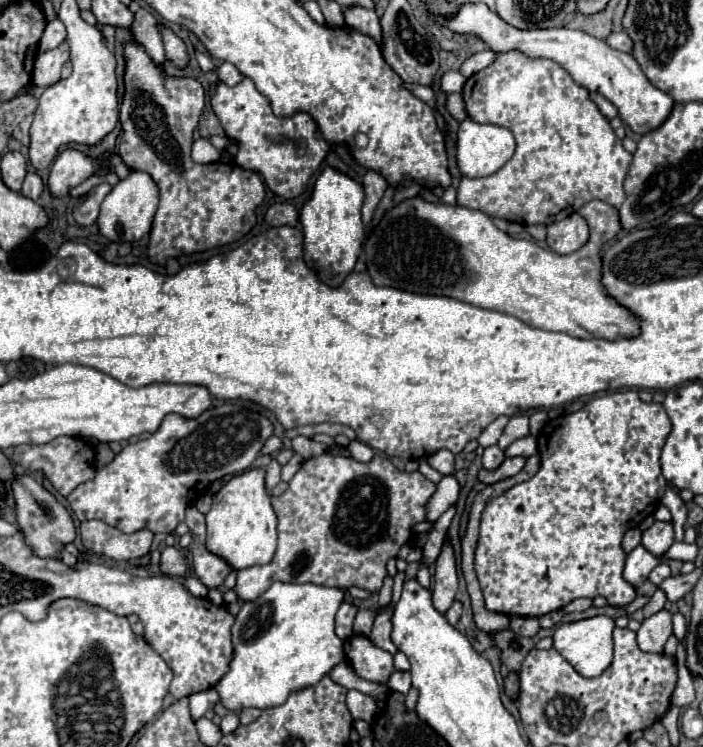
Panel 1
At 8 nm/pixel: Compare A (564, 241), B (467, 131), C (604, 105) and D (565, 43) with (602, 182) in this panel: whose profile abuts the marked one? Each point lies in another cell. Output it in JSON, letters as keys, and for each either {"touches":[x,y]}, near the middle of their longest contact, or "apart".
{"A":{"touches":[562,218]},"B":{"touches":[511,155]},"C":{"touches":[597,107]},"D":{"touches":[551,60]}}

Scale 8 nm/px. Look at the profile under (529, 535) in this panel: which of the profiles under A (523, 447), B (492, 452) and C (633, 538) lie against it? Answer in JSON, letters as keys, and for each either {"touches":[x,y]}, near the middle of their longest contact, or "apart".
{"A":{"touches":[536,444]},"B":"apart","C":{"touches":[623,537]}}

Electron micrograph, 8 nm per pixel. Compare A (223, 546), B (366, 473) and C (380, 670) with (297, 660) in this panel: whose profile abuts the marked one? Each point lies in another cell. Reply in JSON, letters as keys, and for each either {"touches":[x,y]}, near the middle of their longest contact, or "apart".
{"A":"apart","B":{"touches":[292,582]},"C":{"touches":[343,651]}}

